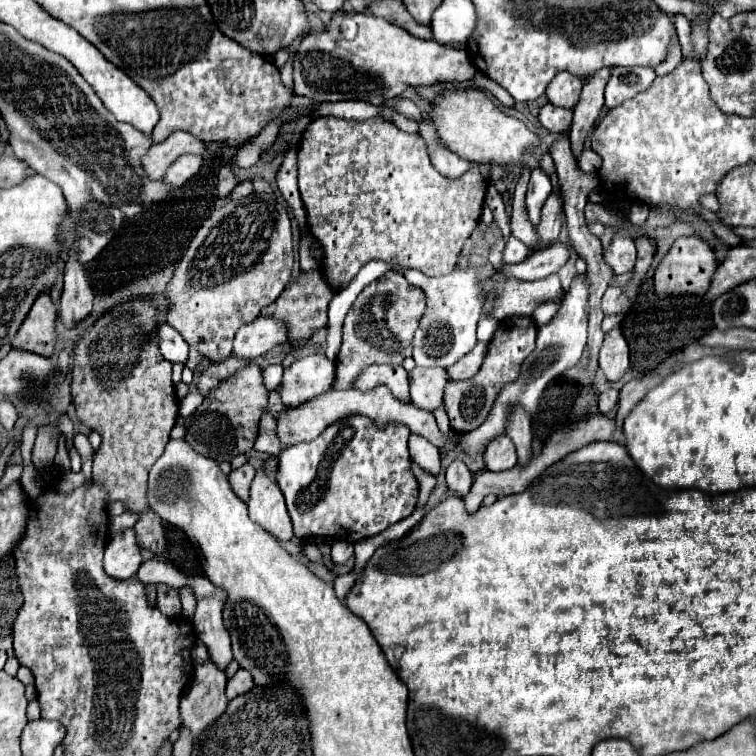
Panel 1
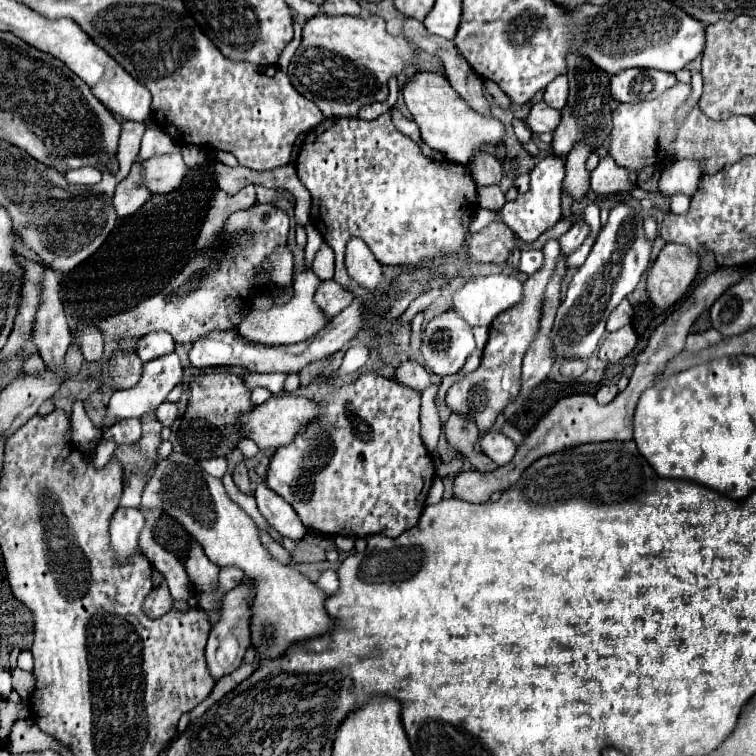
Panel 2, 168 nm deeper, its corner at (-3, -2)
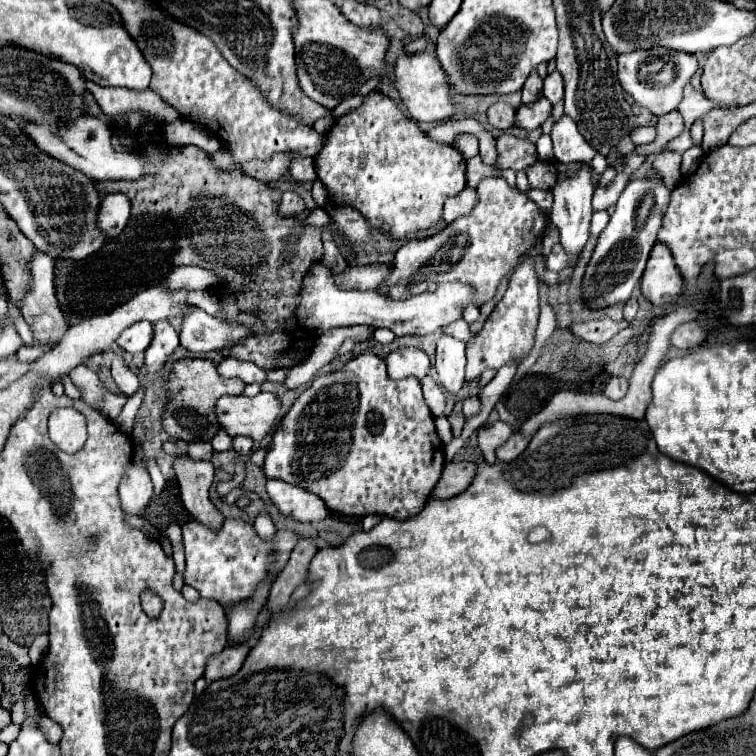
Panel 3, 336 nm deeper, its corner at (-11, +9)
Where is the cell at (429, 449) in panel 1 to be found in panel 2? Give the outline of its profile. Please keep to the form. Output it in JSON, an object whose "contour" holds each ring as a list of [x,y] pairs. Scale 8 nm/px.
{"contour":[[[430,385],[424,393],[422,393],[422,405],[420,405],[420,423],[422,423],[422,439],[428,451],[436,449],[442,425],[440,425],[440,417],[438,417],[438,409],[436,409],[436,393],[438,387]]]}

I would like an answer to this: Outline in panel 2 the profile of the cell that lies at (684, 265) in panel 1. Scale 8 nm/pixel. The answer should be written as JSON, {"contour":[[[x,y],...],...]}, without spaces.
{"contour":[[[666,243],[648,271],[646,293],[656,307],[668,309],[684,297],[696,273],[698,255],[686,245]]]}

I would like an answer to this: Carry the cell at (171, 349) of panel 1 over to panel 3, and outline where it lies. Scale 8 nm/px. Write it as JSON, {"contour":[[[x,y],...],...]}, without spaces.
{"contour":[[[140,322],[140,324],[132,324],[132,328],[124,330],[116,342],[124,350],[136,354],[136,352],[146,352],[148,344],[152,342],[152,336],[154,336],[154,324],[152,322]]]}

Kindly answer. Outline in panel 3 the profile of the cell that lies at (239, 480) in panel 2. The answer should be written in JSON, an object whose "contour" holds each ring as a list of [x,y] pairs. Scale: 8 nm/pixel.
{"contour":[[[236,436],[232,448],[238,452],[238,456],[248,456],[250,450],[252,450],[252,440],[248,440],[244,436]]]}

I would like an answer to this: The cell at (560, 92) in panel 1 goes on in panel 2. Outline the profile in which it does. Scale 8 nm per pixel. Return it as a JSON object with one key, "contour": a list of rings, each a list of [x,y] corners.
{"contour":[[[560,75],[544,89],[544,103],[560,111],[566,105],[566,101],[568,101],[568,79]]]}

